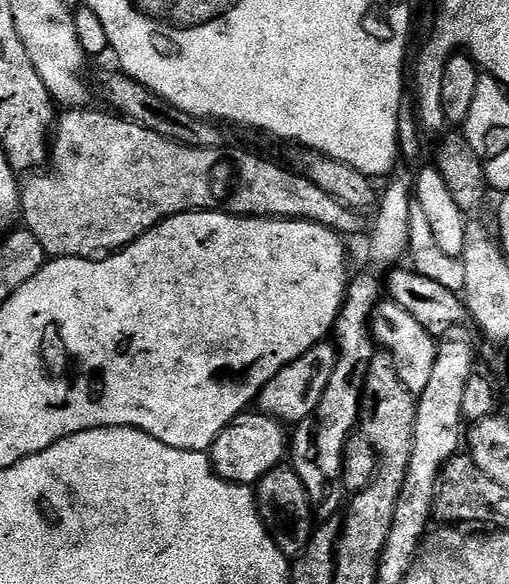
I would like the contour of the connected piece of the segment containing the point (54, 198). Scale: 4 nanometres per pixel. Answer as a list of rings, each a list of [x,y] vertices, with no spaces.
[[[67,109],[58,116],[53,128],[53,142],[49,147],[51,168],[48,171],[40,170],[38,173],[28,174],[21,183],[22,226],[35,234],[37,241],[41,241],[43,250],[47,252],[48,256],[56,259],[82,259],[99,257],[104,253],[114,253],[128,247],[135,239],[140,239],[150,227],[157,226],[163,219],[180,215],[186,211],[228,211],[230,215],[258,215],[261,219],[307,219],[311,223],[321,223],[326,227],[333,227],[340,233],[355,231],[359,227],[360,216],[352,208],[347,207],[344,203],[339,203],[329,193],[325,193],[325,189],[317,189],[317,185],[313,185],[313,181],[309,181],[306,175],[302,173],[294,175],[289,168],[282,167],[281,164],[274,163],[271,159],[262,159],[261,156],[254,155],[251,151],[242,151],[241,148],[230,147],[230,145],[209,149],[181,145],[177,141],[161,137],[157,133],[131,122],[130,119],[122,118],[110,110],[107,110],[108,112],[89,110]]]

